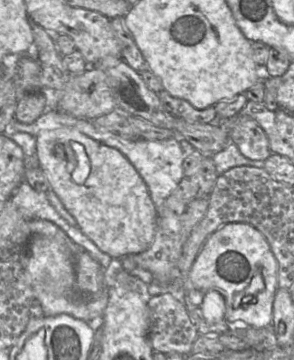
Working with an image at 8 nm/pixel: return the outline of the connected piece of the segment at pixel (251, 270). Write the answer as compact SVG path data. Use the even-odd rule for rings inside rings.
M231 222L215 231L198 253L189 273L196 290L204 294L219 292L225 299L224 319L229 322L241 321L253 328L272 326L273 302L278 289L278 262L266 237L254 226L245 222Z

